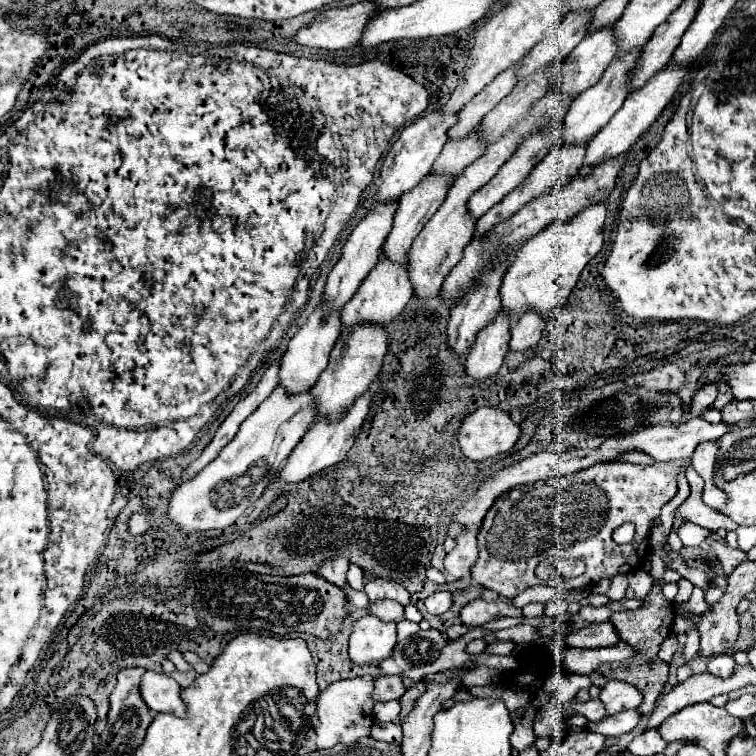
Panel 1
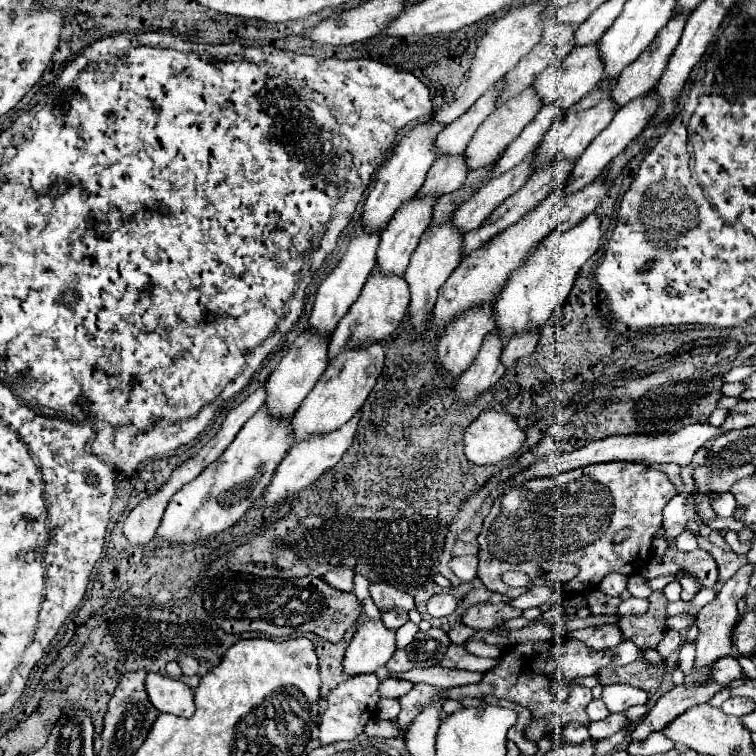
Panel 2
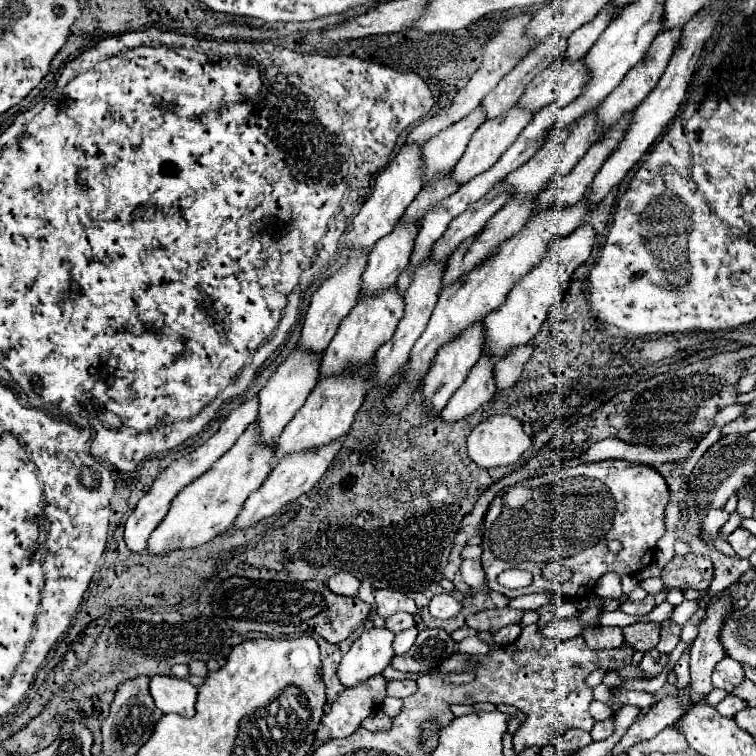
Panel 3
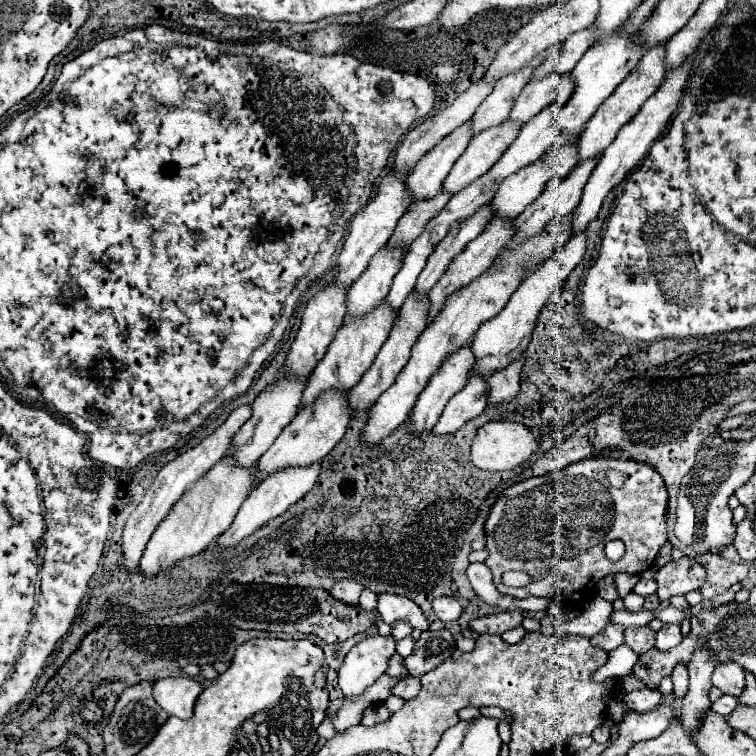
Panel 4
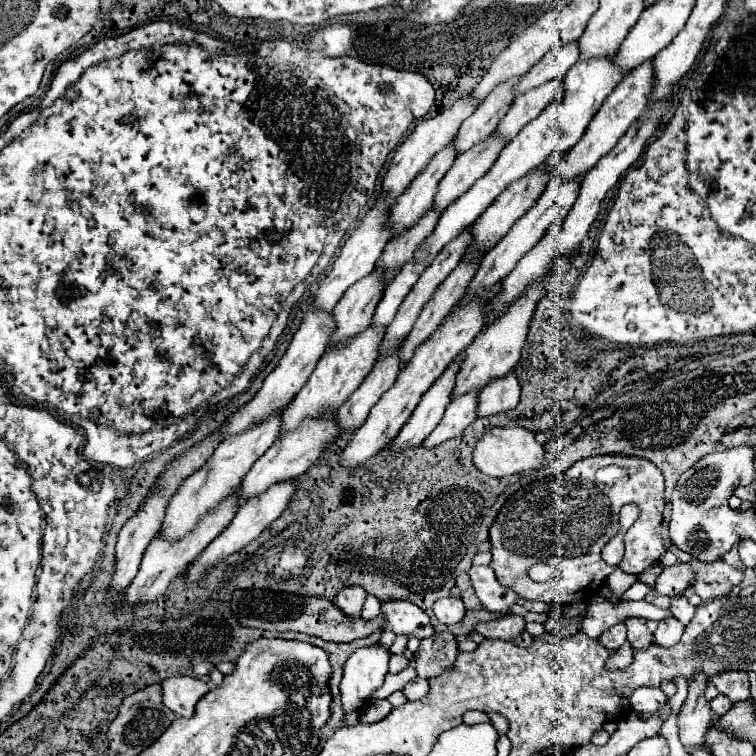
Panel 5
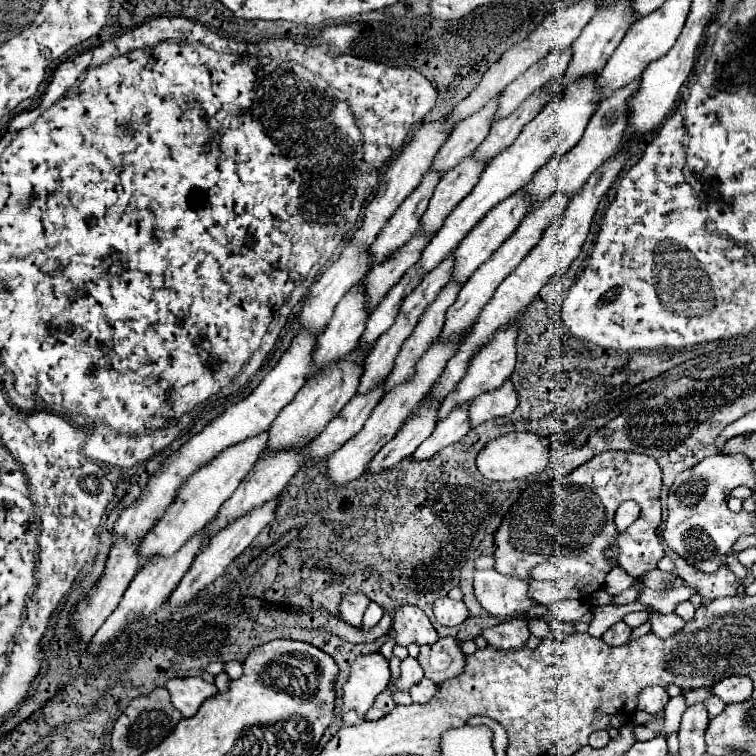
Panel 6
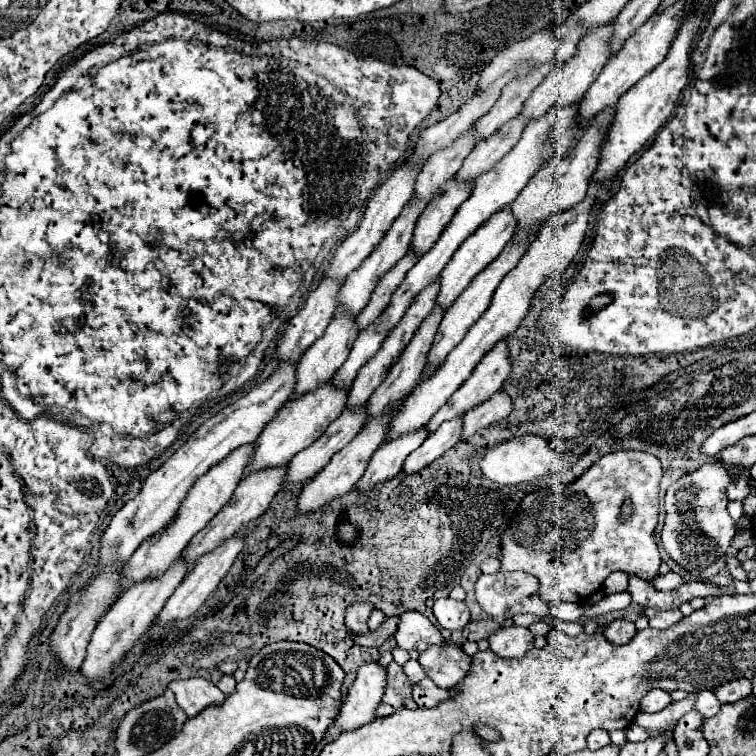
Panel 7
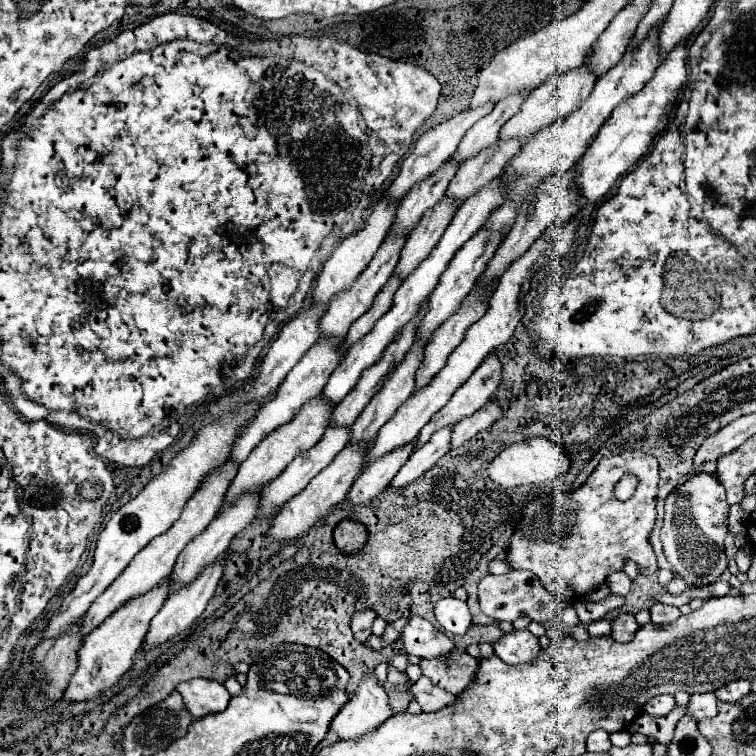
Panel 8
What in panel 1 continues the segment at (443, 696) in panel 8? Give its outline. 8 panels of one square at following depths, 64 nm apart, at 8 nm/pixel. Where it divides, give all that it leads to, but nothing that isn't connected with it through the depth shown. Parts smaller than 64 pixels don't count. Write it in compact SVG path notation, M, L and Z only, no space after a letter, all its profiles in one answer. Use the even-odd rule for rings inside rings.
M384 676L376 678L376 688L374 688L374 700L388 702L388 700L398 700L408 688L402 682L402 676Z

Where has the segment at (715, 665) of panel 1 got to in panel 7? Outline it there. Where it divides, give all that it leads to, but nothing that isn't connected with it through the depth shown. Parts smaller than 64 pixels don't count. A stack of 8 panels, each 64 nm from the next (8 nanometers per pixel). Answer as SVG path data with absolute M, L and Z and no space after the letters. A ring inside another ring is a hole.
M740 678L740 680L732 680L728 684L722 684L720 688L714 690L716 698L722 704L732 704L738 700L744 700L748 694L752 694L752 682L748 678Z

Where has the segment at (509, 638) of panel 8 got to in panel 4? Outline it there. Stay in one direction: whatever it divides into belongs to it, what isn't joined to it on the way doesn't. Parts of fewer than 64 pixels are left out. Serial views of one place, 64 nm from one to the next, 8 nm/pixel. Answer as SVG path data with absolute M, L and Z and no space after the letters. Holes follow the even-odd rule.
M512 610L512 612L500 612L500 614L476 618L476 620L470 622L470 628L478 634L504 634L506 630L520 626L522 620L524 620L522 612Z

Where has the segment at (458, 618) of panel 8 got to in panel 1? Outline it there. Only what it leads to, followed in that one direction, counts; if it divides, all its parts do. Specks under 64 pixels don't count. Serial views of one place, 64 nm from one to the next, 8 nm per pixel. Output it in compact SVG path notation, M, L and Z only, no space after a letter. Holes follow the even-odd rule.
M436 592L436 594L428 596L428 600L426 600L426 610L434 616L448 612L450 606L452 606L452 594L450 592Z

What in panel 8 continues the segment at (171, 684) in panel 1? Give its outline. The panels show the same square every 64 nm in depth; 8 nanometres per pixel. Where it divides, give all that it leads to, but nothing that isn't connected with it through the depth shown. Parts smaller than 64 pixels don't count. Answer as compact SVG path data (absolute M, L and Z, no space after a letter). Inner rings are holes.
M194 678L184 684L178 684L176 690L180 690L186 708L196 718L224 712L232 698L230 692L224 688L224 684L216 680L204 680L204 678Z

